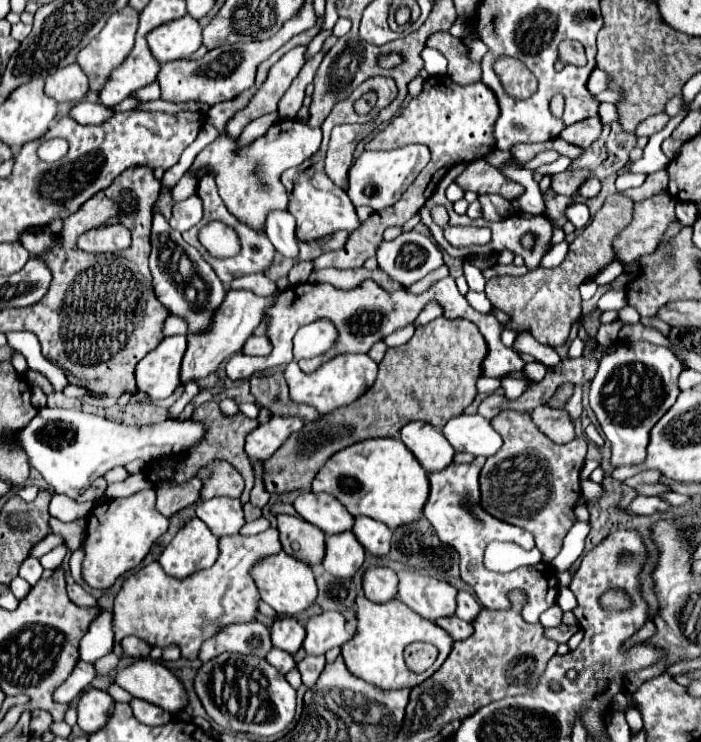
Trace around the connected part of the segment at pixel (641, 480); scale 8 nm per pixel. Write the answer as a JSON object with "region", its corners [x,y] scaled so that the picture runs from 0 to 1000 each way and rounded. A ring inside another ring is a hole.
{"region":[[[922,633],[922,636],[913,636],[907,642],[902,642],[899,647],[893,647],[896,655],[907,655],[907,652],[939,652],[939,644],[942,644],[942,636],[939,633]]]}

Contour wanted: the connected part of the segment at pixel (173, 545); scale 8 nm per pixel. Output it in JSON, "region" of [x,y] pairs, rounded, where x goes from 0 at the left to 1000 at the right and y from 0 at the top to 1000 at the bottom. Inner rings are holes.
{"region":[[[268,701],[228,749],[231,765],[248,779],[265,779],[280,768],[300,765],[311,752],[311,725],[285,701]]]}

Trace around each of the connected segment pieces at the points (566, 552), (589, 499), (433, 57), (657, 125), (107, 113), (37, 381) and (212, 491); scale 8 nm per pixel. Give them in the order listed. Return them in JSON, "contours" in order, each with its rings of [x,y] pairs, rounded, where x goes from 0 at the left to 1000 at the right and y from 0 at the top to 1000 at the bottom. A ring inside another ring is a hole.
{"contours":[[[[827,701],[813,712],[813,717],[805,725],[805,736],[802,736],[799,747],[787,755],[787,765],[790,768],[796,768],[796,771],[810,768],[822,757],[822,752],[830,749],[833,725],[839,722],[839,717],[842,717],[842,706],[839,704],[827,704]]],[[[833,644],[833,647],[830,647],[830,666],[833,666],[836,679],[845,679],[845,677],[853,677],[853,674],[859,671],[862,658],[856,658],[856,652]]],[[[616,65],[602,67],[602,78],[605,78],[605,92],[613,102],[633,102],[636,100],[636,78]]],[[[936,154],[936,156],[930,156],[930,159],[922,159],[919,164],[913,164],[910,167],[910,173],[907,173],[907,183],[913,186],[913,183],[930,183],[930,181],[936,181],[936,178],[942,178],[950,167],[953,167],[953,154]]],[[[117,135],[106,140],[103,148],[97,151],[97,156],[114,167],[148,167],[154,159],[160,159],[160,154],[163,148],[128,135]]],[[[40,499],[40,501],[37,501],[37,509],[40,509],[40,515],[43,515],[46,520],[57,520],[60,528],[63,528],[66,534],[74,528],[74,518],[71,518],[68,509],[60,507],[57,501],[51,501],[51,499]]],[[[308,620],[308,623],[297,625],[294,631],[288,631],[282,636],[282,644],[291,647],[288,674],[297,674],[302,668],[342,671],[342,666],[348,660],[348,647],[340,639],[340,633],[317,620]]]]}

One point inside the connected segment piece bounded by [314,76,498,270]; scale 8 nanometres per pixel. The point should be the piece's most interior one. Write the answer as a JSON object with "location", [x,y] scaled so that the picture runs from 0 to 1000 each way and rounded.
{"location":[649,164]}

